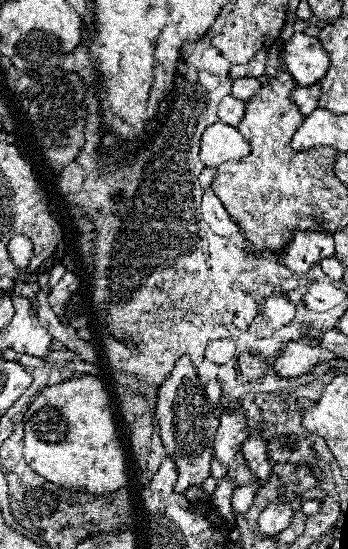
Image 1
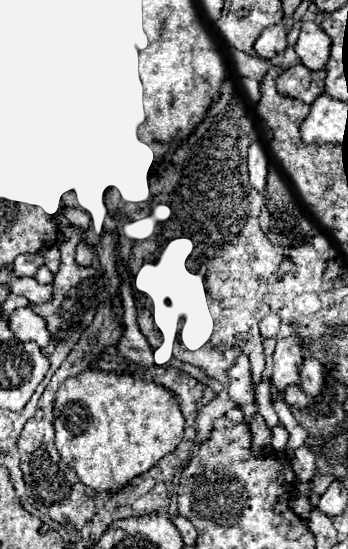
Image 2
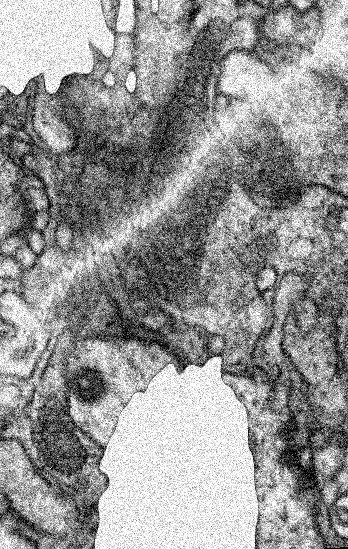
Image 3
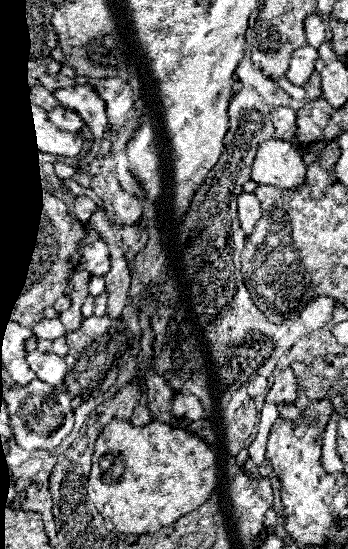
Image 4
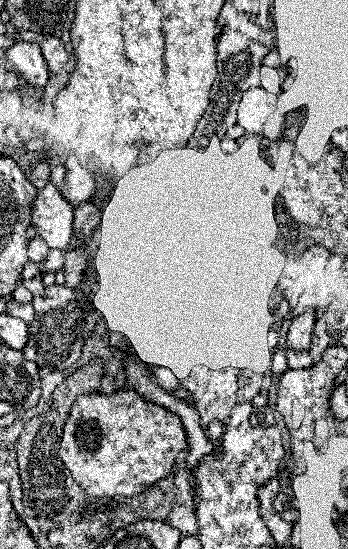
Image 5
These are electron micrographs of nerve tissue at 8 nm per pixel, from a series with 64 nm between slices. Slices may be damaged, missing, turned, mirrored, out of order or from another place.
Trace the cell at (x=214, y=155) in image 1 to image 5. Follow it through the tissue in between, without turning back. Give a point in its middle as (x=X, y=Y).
(x=262, y=111)

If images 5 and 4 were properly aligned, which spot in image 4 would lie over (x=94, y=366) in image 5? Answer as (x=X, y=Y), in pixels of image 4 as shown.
(x=123, y=401)

